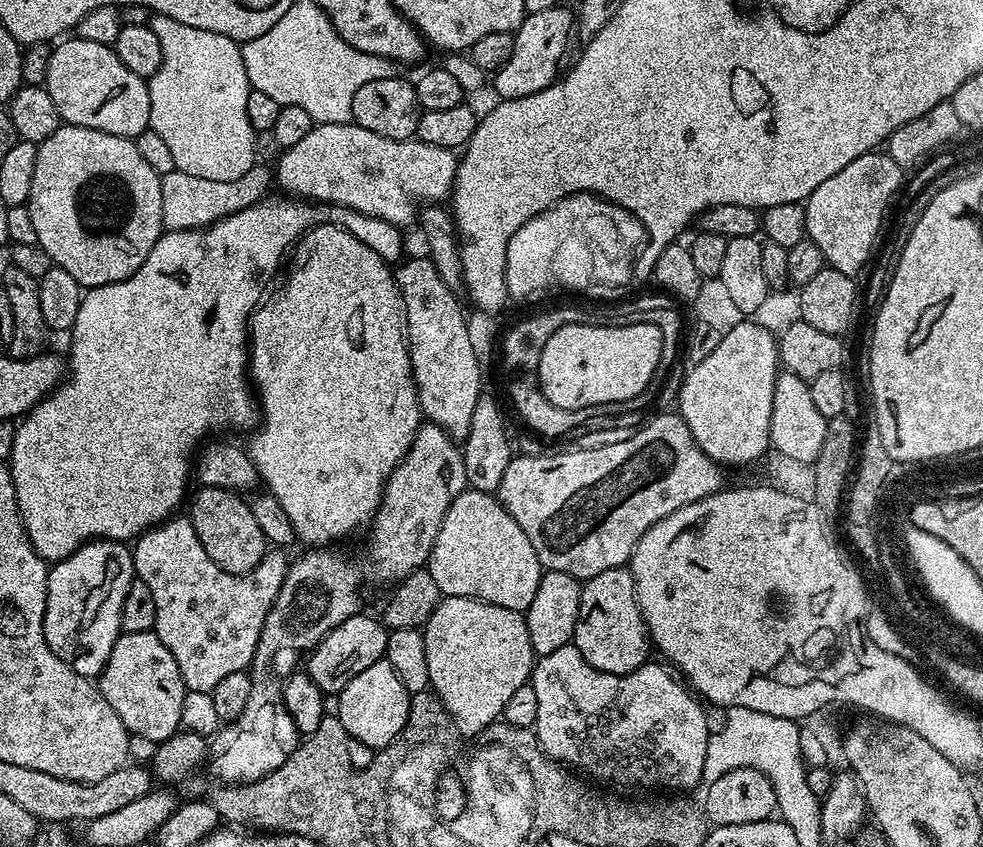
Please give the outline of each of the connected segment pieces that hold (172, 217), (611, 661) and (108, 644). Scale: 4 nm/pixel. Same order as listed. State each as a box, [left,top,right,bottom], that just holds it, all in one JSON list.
[[160,163,274,232],[572,567,650,676],[44,540,133,677]]

